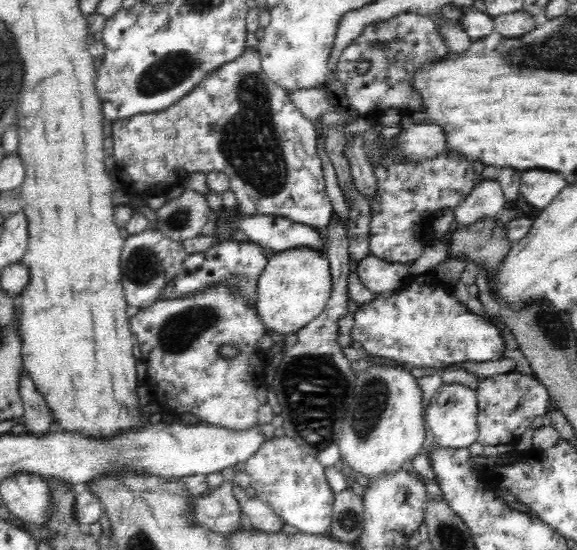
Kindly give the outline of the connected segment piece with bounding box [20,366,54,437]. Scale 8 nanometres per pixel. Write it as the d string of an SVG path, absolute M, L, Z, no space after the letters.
M22 366L22 374L20 376L20 397L25 411L22 416L26 425L25 433L36 435L36 437L47 435L53 431L54 427L51 411L24 366Z

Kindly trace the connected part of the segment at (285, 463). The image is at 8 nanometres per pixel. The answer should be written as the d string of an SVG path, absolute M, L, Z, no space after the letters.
M274 436L260 444L256 454L246 459L245 471L256 497L267 502L283 524L306 534L328 533L335 496L325 477L325 467L316 457L306 454L293 438Z

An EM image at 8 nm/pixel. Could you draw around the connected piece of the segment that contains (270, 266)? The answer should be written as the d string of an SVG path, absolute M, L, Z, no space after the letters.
M290 248L274 253L257 280L255 313L268 331L280 336L297 334L326 306L332 277L324 252L314 248Z

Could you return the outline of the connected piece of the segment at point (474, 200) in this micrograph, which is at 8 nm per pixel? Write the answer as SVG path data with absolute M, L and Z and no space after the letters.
M483 179L464 202L453 208L454 222L465 227L488 216L494 219L504 204L505 196L497 179Z

